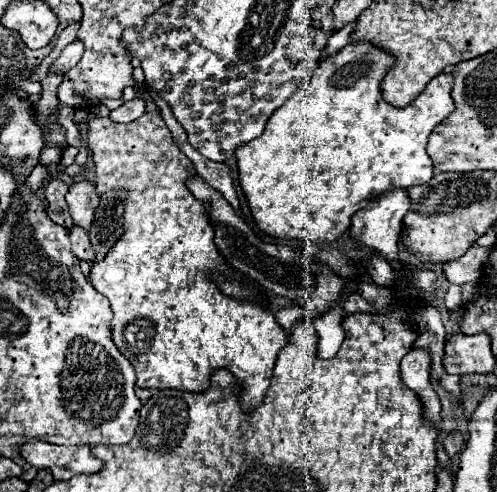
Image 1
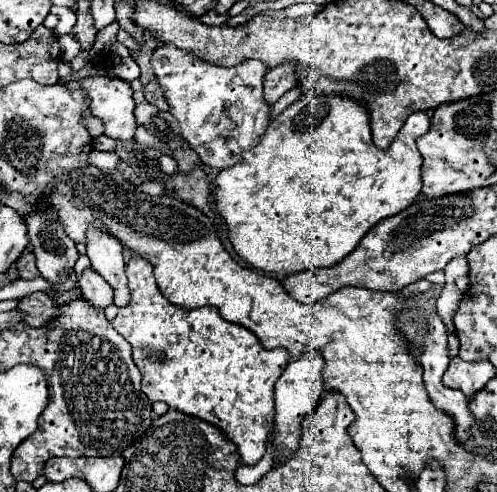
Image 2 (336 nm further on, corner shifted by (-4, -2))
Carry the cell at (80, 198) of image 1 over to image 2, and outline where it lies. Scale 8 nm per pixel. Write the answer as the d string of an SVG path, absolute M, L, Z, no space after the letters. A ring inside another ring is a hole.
M88 226L86 254L92 262L92 268L102 278L106 278L106 282L114 288L114 304L126 306L128 304L128 288L126 288L128 282L126 282L126 274L124 274L122 242L106 230Z

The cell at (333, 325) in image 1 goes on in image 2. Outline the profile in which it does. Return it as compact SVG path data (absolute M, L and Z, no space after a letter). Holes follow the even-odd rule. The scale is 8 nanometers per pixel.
M308 350L308 354L300 354L298 360L290 362L284 370L284 374L278 378L274 386L276 394L276 436L274 436L274 448L276 448L276 458L282 458L284 454L290 454L298 448L298 438L302 434L300 422L316 408L320 402L320 396L324 392L324 380L322 380L322 370L324 370L324 358L318 350Z

